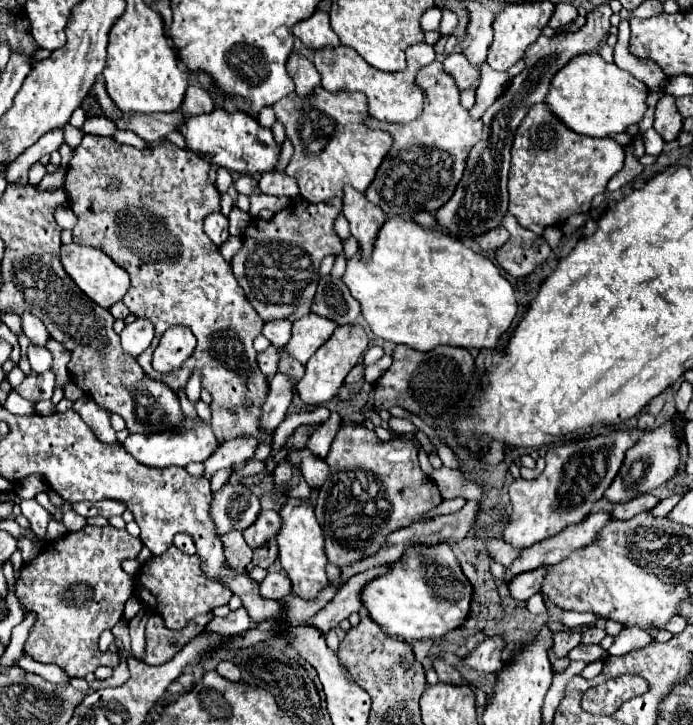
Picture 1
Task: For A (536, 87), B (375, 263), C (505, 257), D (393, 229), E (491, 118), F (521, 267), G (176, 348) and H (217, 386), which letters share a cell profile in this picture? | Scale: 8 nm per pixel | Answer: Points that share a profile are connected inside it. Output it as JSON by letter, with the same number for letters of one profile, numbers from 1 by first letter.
{"A":1,"B":2,"C":3,"D":2,"E":1,"F":3,"G":4,"H":5}

